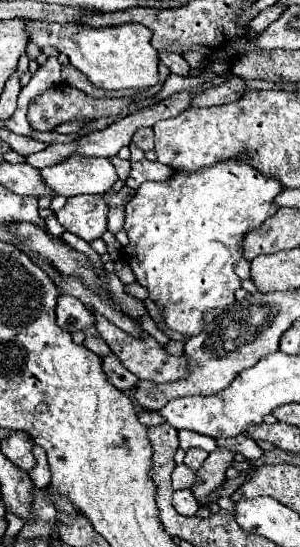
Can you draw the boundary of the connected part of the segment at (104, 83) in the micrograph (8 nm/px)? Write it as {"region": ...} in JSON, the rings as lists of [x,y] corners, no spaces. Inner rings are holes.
{"region":[[[28,21],[26,31],[38,47],[52,45],[70,57],[70,63],[82,71],[92,85],[100,89],[150,89],[160,81],[158,51],[150,45],[152,33],[140,23],[122,27],[90,29],[80,23],[48,23]]]}

